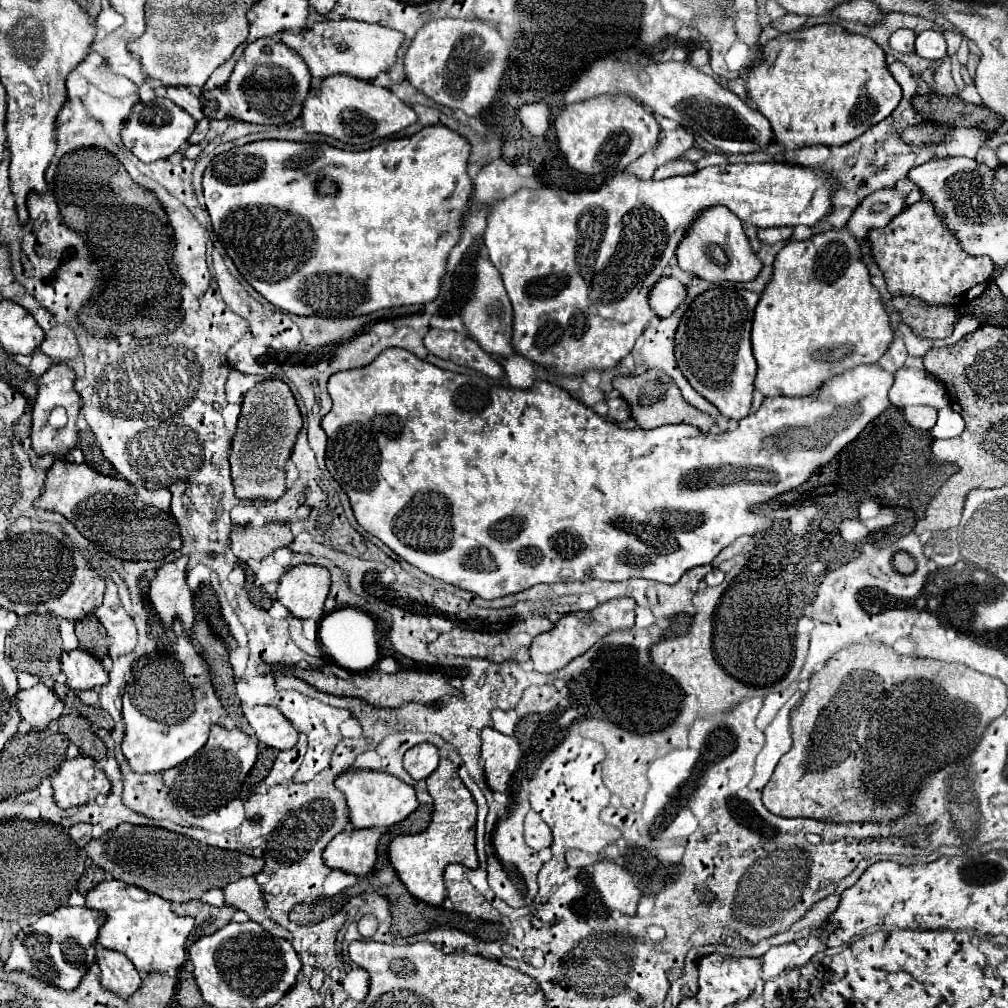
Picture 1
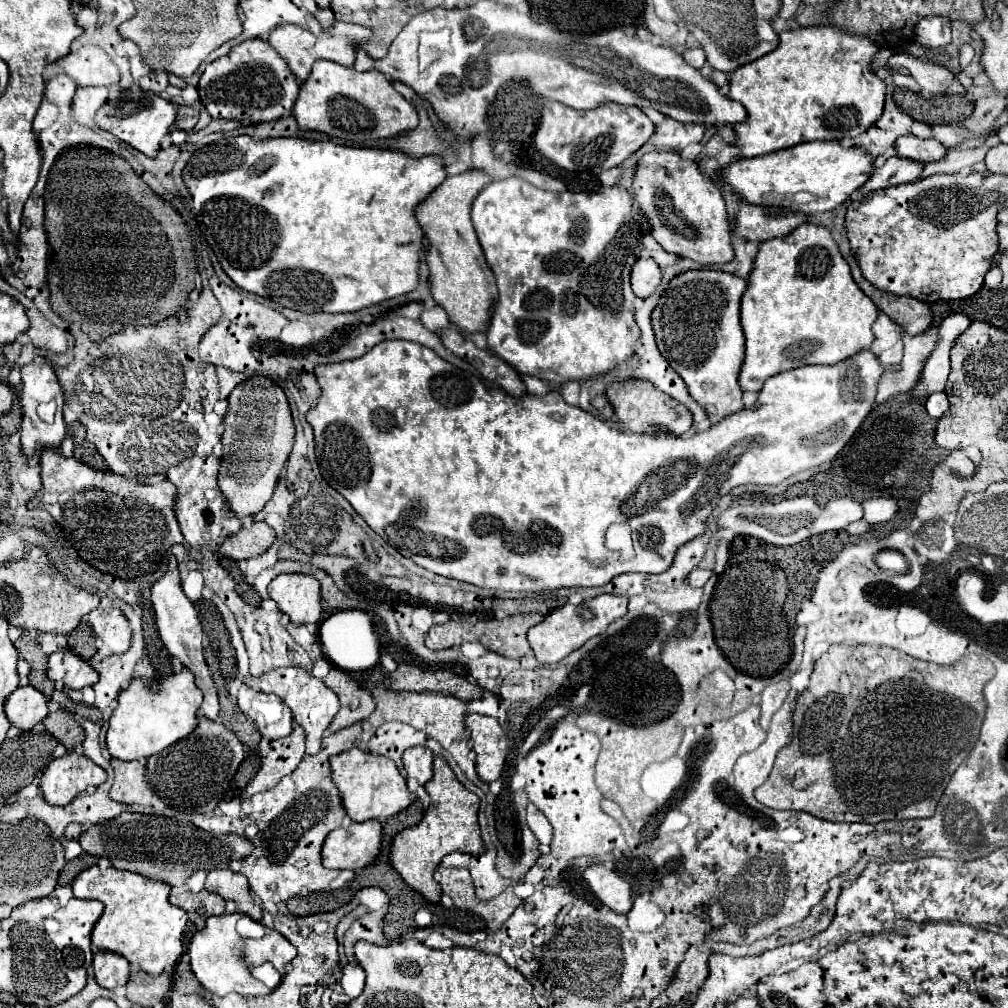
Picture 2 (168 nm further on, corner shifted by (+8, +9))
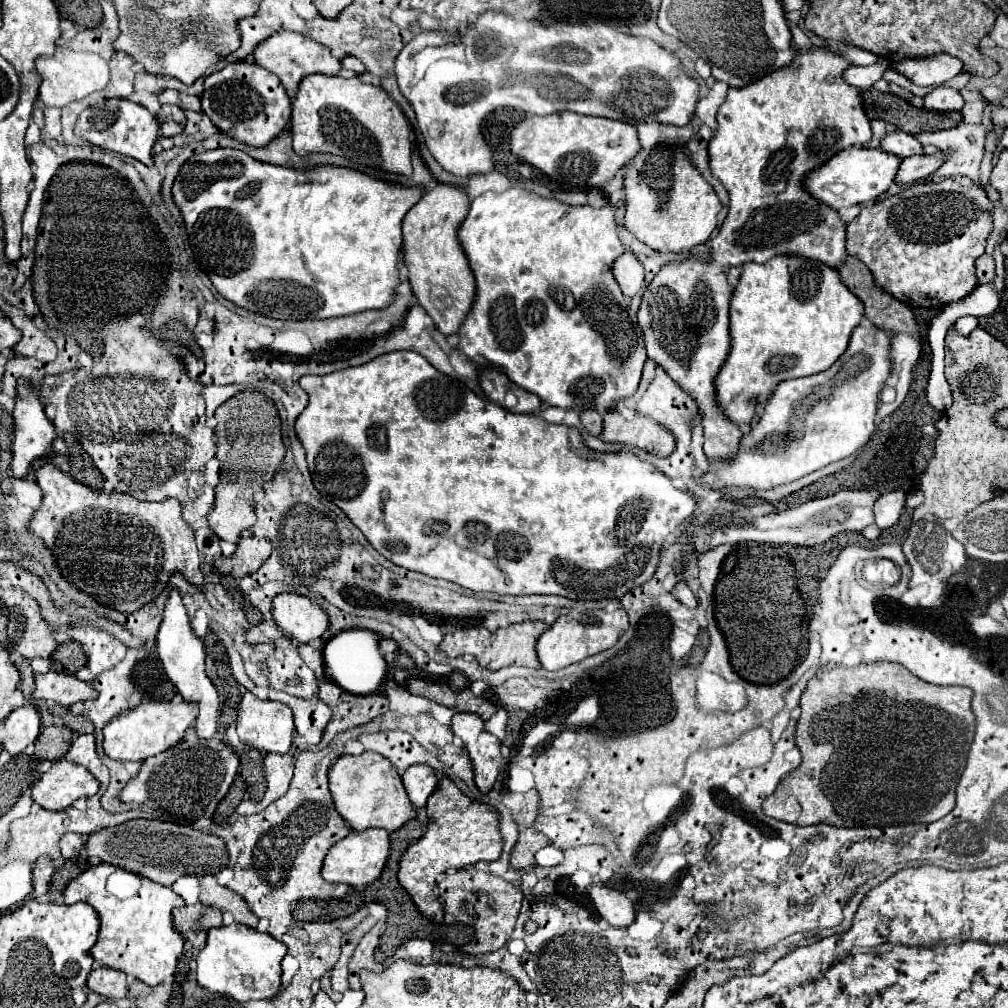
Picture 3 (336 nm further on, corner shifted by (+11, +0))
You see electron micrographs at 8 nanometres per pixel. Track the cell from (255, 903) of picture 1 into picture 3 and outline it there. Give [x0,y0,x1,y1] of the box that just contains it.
[199,876,257,928]

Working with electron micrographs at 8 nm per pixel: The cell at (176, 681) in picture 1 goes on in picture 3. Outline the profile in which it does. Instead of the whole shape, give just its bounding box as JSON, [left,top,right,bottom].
[103,700,199,762]

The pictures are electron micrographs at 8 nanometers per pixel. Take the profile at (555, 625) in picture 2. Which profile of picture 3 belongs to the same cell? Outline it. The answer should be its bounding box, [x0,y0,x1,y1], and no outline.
[537,608,629,670]

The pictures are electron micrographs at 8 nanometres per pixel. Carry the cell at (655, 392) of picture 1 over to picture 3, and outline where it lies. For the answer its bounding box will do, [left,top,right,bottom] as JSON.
[603,410,675,456]

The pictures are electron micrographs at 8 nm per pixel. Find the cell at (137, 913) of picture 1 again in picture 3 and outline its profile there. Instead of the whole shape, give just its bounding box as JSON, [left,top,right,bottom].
[63,864,183,986]

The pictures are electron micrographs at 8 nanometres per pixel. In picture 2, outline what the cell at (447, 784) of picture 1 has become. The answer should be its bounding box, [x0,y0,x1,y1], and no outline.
[390,757,486,903]

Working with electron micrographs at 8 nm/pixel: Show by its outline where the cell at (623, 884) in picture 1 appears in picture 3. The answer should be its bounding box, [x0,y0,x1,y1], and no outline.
[587,886,635,926]

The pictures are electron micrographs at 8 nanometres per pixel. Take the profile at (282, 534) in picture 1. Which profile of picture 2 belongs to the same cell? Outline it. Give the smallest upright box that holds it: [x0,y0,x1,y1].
[220,523,276,561]

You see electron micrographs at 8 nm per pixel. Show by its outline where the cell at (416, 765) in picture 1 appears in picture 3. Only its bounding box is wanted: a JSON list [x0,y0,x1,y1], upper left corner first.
[403,764,437,808]

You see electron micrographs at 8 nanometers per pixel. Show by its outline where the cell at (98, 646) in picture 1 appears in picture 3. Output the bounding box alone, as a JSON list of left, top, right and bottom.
[51,642,87,674]

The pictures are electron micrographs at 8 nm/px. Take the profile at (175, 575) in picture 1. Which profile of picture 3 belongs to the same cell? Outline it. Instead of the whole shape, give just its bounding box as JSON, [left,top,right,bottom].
[157,588,219,738]

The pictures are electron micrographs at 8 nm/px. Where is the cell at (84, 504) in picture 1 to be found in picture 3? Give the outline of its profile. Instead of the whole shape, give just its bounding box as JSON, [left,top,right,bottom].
[29,462,203,612]

